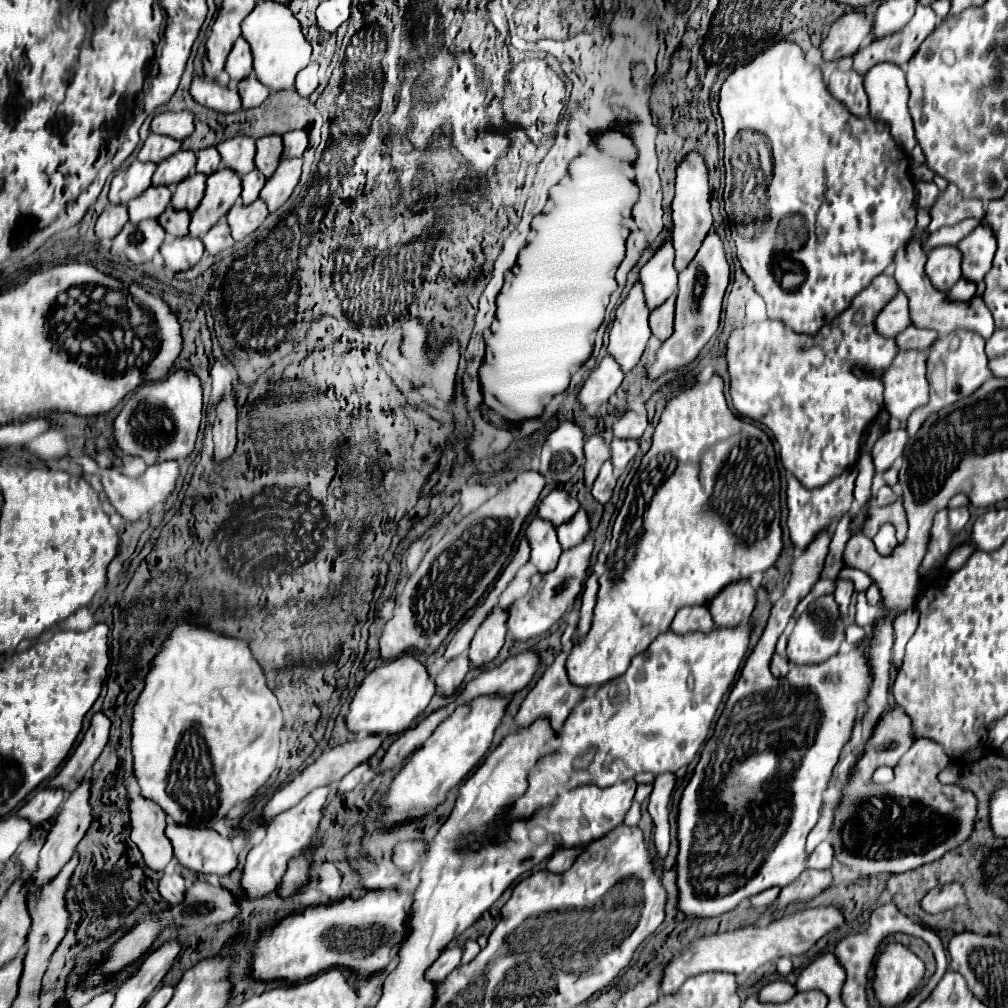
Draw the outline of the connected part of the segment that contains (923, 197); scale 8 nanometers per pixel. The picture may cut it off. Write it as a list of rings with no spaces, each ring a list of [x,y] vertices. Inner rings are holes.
[[[915,182],[915,190],[917,190],[917,208],[921,208],[921,210],[929,210],[933,204],[935,204],[935,200],[937,200],[937,196],[939,196],[939,190],[937,190],[937,186],[933,184],[933,182],[929,182],[929,184],[925,184],[925,182]]]

